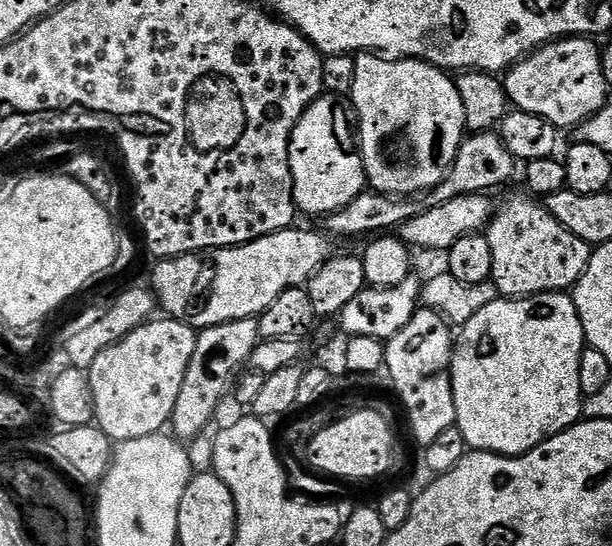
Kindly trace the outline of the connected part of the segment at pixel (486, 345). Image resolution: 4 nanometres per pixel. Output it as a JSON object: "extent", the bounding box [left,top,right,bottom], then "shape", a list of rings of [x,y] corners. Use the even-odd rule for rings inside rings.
{"extent":[452,291,585,455],"shape":[[[563,291],[525,295],[523,299],[498,297],[490,305],[478,309],[478,313],[474,313],[474,317],[470,317],[470,321],[459,328],[452,352],[452,392],[456,406],[456,426],[460,428],[462,437],[466,437],[469,448],[477,451],[492,451],[495,455],[524,455],[527,451],[533,451],[542,441],[581,422],[582,396],[578,385],[578,361],[582,357],[585,346],[584,330],[582,321],[578,317],[578,309],[574,305],[571,294]]]}

